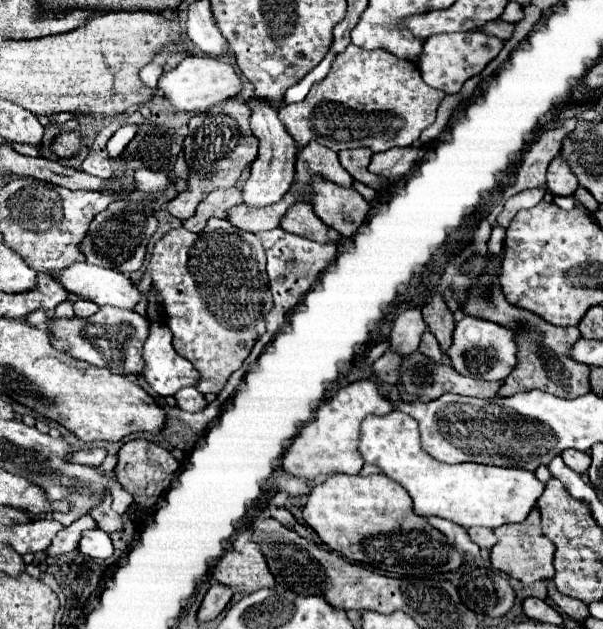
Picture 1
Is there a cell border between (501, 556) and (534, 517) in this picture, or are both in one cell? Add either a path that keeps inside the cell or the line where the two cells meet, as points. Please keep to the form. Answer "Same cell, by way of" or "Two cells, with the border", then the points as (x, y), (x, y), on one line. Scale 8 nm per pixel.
Same cell, by way of (515, 539)

